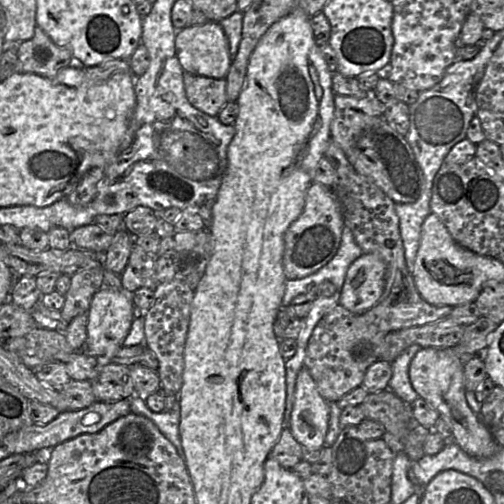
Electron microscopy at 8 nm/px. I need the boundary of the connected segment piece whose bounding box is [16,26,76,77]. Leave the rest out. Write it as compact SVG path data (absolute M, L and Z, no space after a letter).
M36 26L34 35L16 46L24 72L52 77L69 65L75 65L73 55L66 48L57 46L45 31Z

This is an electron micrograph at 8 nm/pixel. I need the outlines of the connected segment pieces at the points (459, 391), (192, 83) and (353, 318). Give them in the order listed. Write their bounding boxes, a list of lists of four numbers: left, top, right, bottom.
[[409,347,500,458],[183,71,228,117],[304,304,385,402]]

